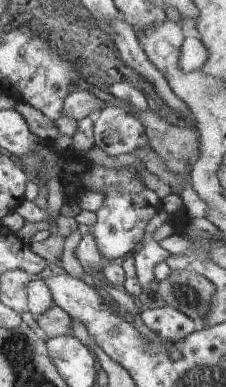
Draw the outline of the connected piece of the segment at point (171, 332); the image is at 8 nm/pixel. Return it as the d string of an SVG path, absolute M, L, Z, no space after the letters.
M170 305L147 309L140 312L142 322L160 338L176 342L186 338L196 330L195 322L183 312Z

